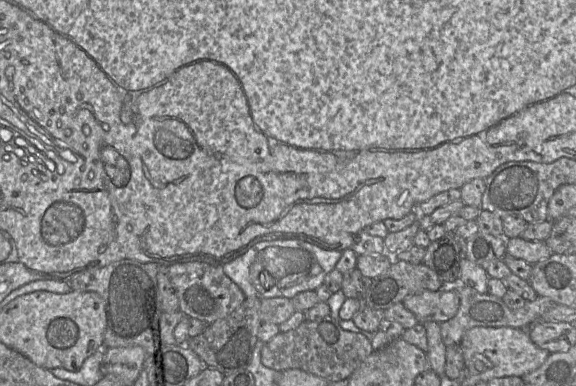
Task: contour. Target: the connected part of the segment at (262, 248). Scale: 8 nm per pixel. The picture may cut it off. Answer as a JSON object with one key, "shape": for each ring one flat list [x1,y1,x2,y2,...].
{"shape":[[276,238,254,245,244,254,221,265,221,267,225,275,241,289,246,298,268,299,284,297,292,299,301,292,315,291,322,285,326,275,335,268,341,253,342,251,326,250,303,240]]}

